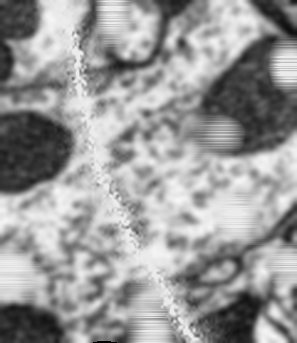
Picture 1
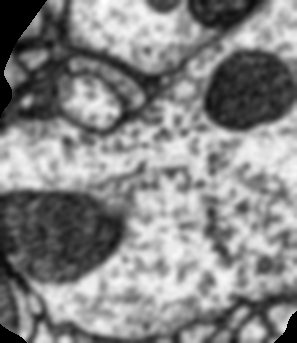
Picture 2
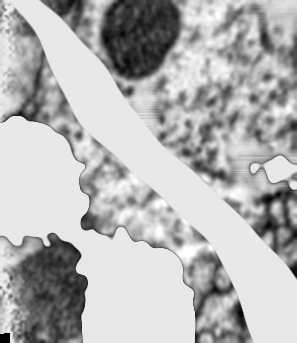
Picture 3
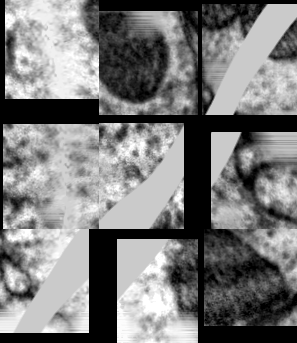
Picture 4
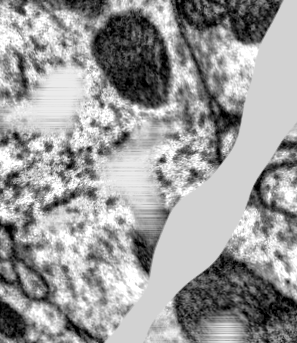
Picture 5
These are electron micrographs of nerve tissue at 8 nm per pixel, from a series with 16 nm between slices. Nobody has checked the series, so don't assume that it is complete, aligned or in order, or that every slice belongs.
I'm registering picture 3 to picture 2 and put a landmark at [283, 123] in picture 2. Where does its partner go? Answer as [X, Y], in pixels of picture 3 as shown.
[184, 37]

